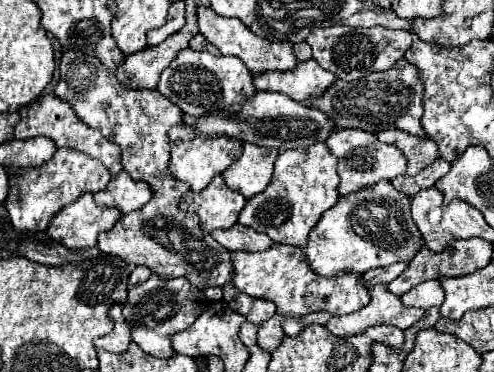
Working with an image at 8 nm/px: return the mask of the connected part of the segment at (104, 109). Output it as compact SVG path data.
M63 50L59 60L61 80L55 94L67 100L77 116L91 128L103 132L107 140L121 148L123 170L135 180L151 186L153 198L137 212L127 214L113 230L101 232L97 248L115 254L133 264L147 266L159 278L187 278L199 290L209 286L223 286L231 280L231 252L219 246L209 234L197 226L197 218L179 214L179 200L189 190L187 184L169 176L169 128L183 126L183 112L177 104L155 90L123 88L115 76L101 64L99 58L75 50Z

